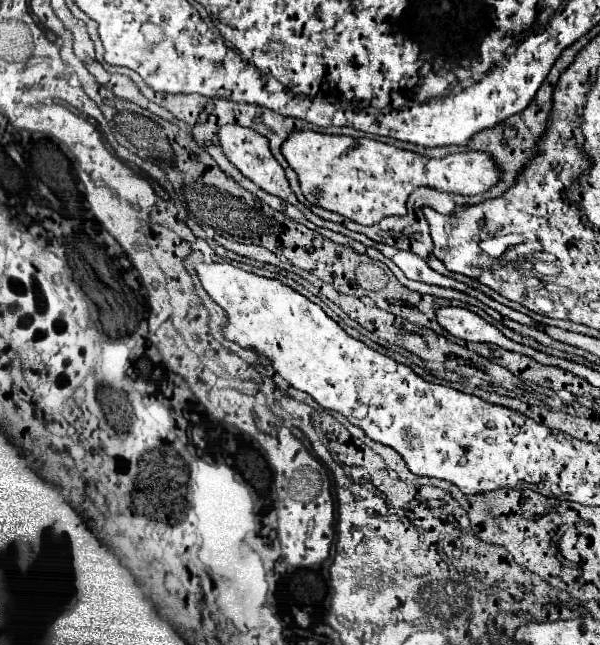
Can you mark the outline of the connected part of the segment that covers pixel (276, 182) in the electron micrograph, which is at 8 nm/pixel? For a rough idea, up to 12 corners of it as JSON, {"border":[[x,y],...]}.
{"border":[[220,127],[220,147],[264,191],[300,207],[268,139]]}

